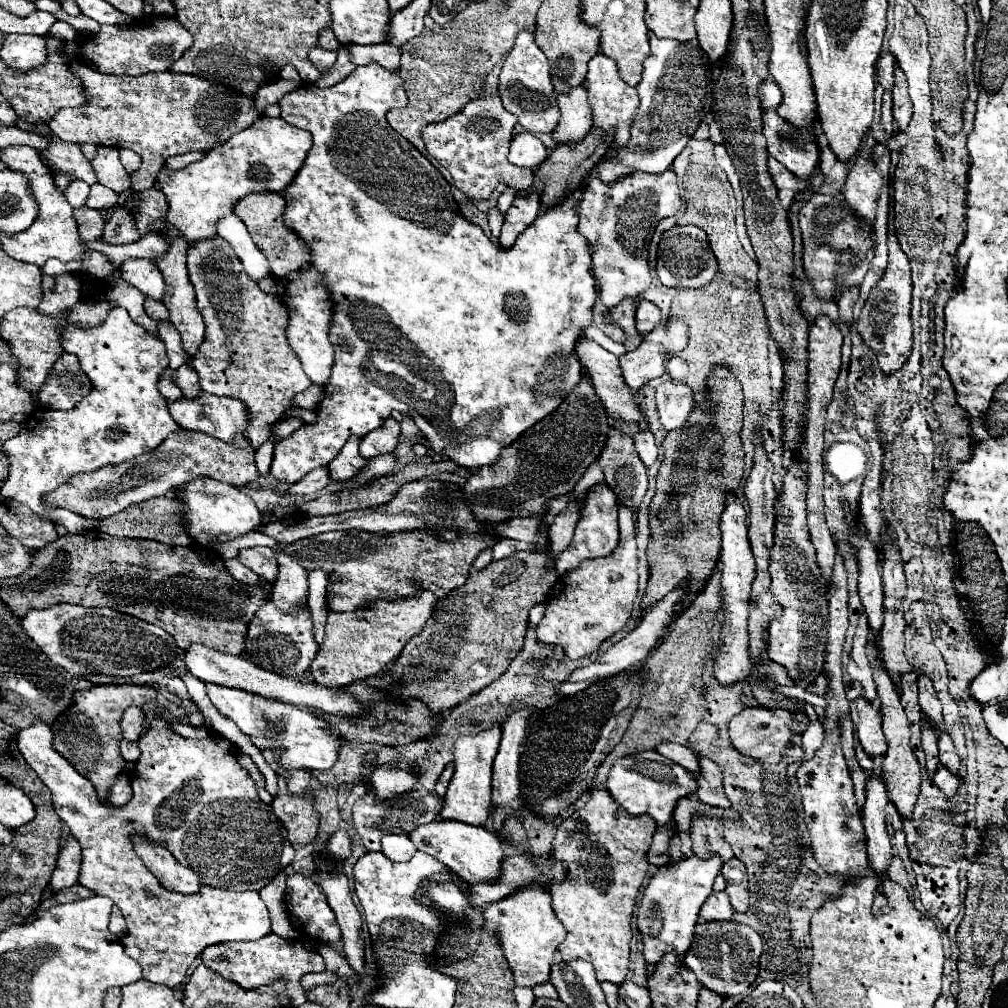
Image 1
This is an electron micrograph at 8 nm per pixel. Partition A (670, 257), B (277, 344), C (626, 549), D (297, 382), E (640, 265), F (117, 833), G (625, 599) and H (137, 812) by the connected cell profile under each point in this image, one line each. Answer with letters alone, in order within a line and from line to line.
A
B D
C G
E
F H

